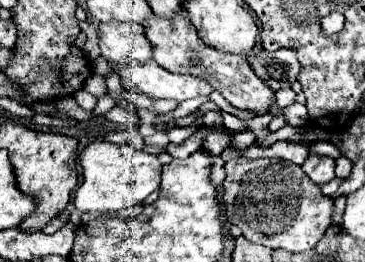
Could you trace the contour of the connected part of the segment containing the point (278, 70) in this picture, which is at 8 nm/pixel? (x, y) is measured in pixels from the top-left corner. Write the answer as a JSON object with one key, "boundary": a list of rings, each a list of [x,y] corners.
{"boundary":[[[256,44],[256,50],[252,50],[252,54],[246,58],[252,64],[252,70],[274,92],[280,88],[290,88],[300,72],[300,64],[292,50],[276,50],[268,54],[260,48],[260,44]]]}

